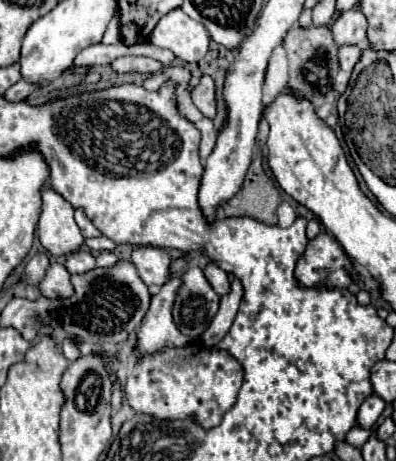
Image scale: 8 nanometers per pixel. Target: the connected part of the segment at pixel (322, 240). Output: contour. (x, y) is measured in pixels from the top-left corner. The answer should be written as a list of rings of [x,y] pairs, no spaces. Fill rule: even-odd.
[[[321,234],[309,240],[303,258],[297,262],[295,276],[301,286],[325,284],[331,288],[347,288],[355,272],[339,242],[329,234]]]

